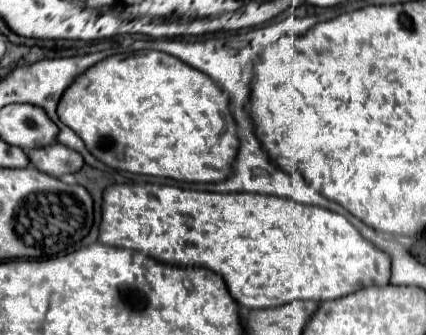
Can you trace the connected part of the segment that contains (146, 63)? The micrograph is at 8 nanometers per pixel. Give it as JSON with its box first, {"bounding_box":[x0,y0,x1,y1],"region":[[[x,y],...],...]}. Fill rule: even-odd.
{"bounding_box":[57,51,237,183],"region":[[[137,51],[137,53],[117,53],[111,55],[95,65],[91,65],[85,73],[81,73],[81,77],[75,77],[75,83],[63,93],[59,105],[57,105],[57,115],[59,119],[71,127],[75,131],[75,135],[79,135],[79,139],[85,143],[87,151],[99,159],[101,163],[113,167],[113,169],[121,169],[121,171],[129,171],[129,173],[141,173],[141,175],[153,175],[153,177],[169,177],[175,181],[187,181],[187,183],[217,183],[217,181],[225,181],[231,173],[231,163],[235,159],[237,153],[237,135],[235,135],[235,121],[227,111],[227,99],[225,99],[225,111],[223,111],[223,91],[205,75],[199,73],[197,69],[185,65],[183,61],[179,61],[177,57],[171,57],[169,53],[161,53],[161,51]]]}

